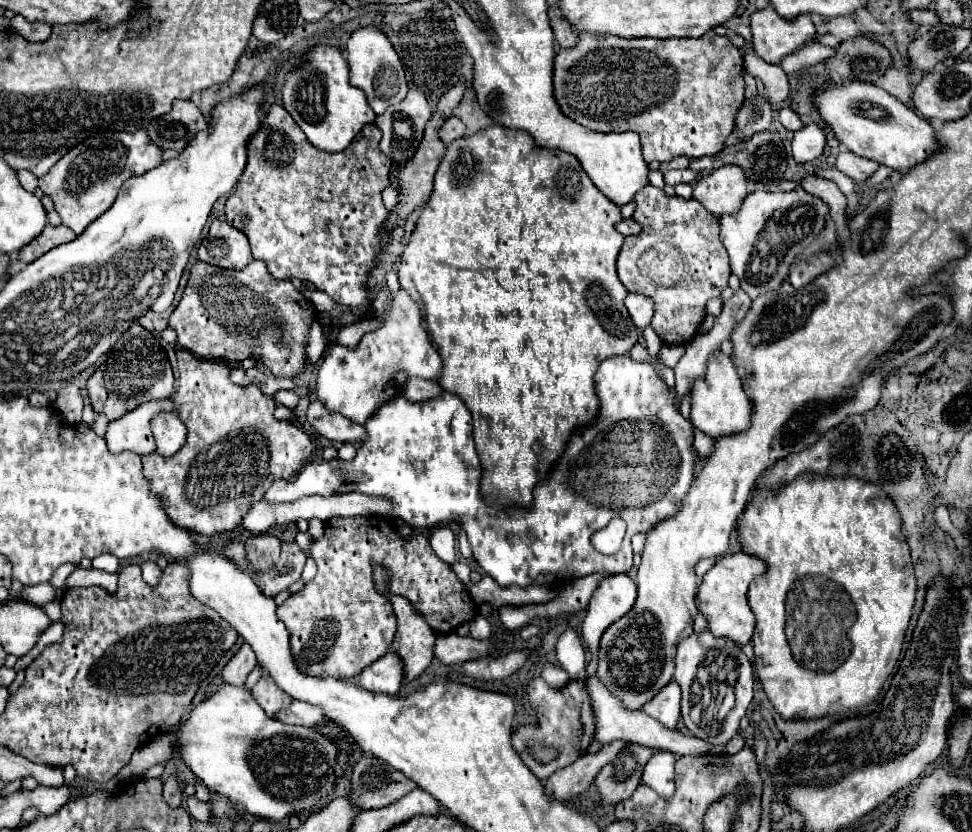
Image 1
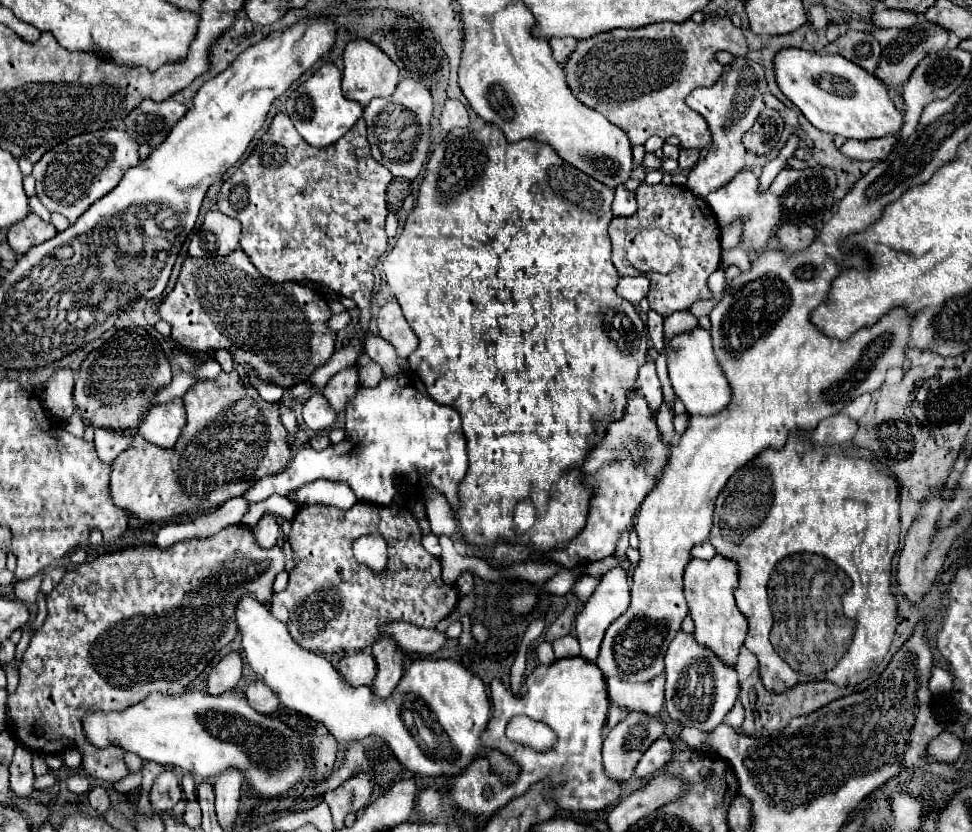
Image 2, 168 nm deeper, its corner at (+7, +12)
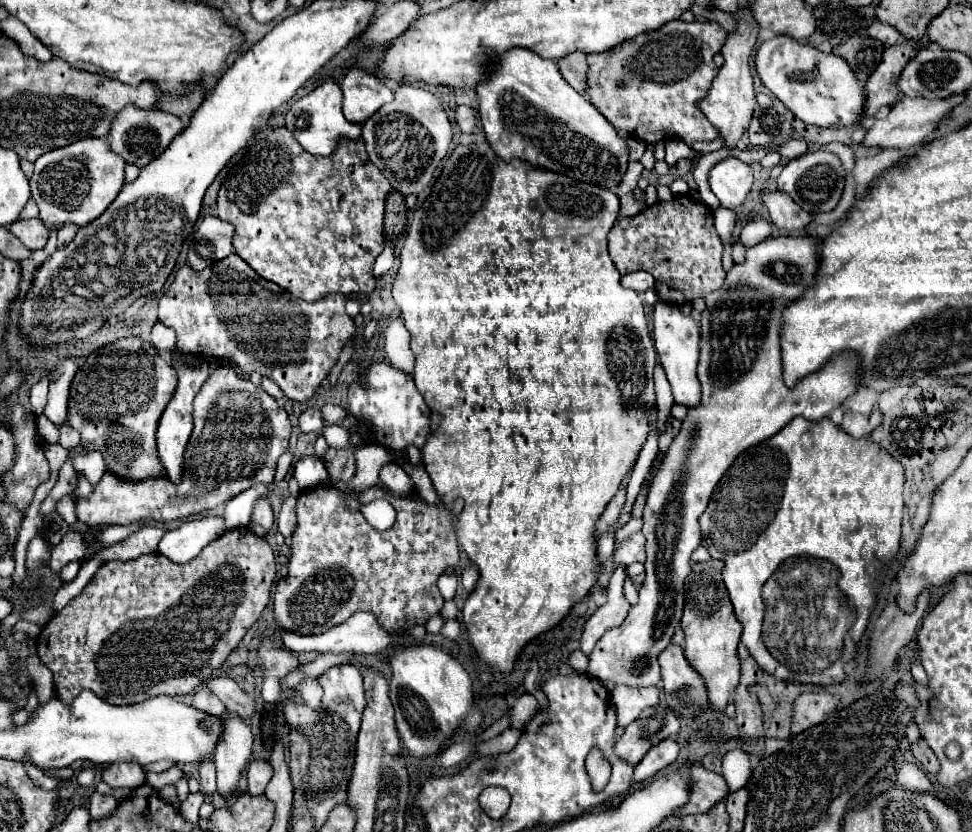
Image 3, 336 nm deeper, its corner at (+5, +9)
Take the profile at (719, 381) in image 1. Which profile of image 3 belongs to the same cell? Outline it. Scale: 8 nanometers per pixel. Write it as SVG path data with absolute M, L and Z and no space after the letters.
M657 299L653 309L653 341L655 349L659 353L659 363L663 365L667 379L671 383L671 391L675 397L675 403L681 403L685 407L697 407L701 403L701 383L697 379L697 363L699 363L699 323L695 323L691 317L681 315L680 307L673 307L673 303Z

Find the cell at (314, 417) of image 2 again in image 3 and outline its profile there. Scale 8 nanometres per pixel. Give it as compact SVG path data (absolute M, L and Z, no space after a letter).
M317 407L303 409L303 413L299 415L299 429L303 433L317 433L323 427L325 427L325 421L323 421L321 409L317 409Z

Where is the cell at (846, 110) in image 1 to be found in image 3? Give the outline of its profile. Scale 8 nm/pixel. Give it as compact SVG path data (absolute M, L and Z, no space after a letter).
M777 35L759 47L755 67L763 85L803 123L817 127L853 127L865 117L865 85L859 83L849 63L837 55L825 55L811 45Z

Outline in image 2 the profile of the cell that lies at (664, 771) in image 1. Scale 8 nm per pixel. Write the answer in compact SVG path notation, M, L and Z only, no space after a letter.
M667 736L655 740L655 744L651 744L651 748L639 760L639 764L635 768L635 776L645 778L645 776L661 770L671 760L671 754L673 754L673 746L671 746L671 740Z

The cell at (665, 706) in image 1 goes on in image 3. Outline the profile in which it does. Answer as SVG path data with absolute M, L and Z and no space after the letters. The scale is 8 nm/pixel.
M615 685L611 691L611 699L617 711L617 723L621 727L627 727L631 721L639 717L643 709L659 703L659 689L657 687L635 689L627 685Z

